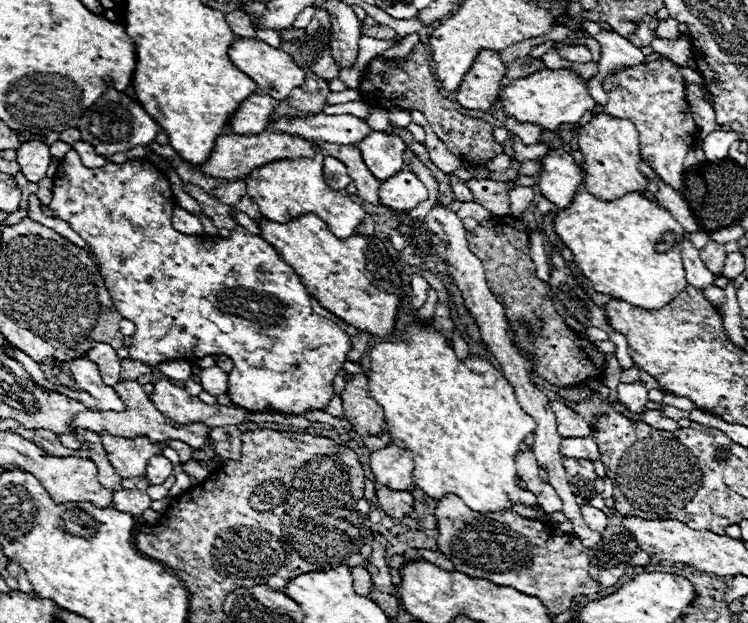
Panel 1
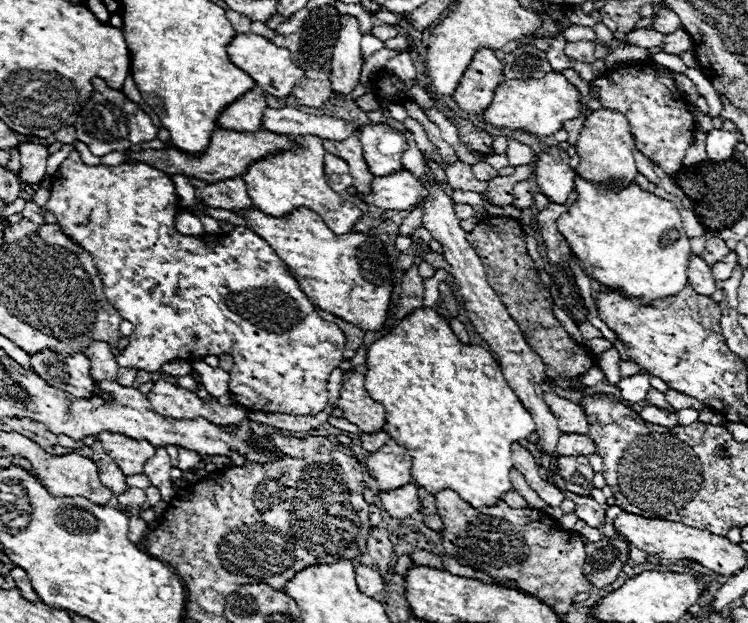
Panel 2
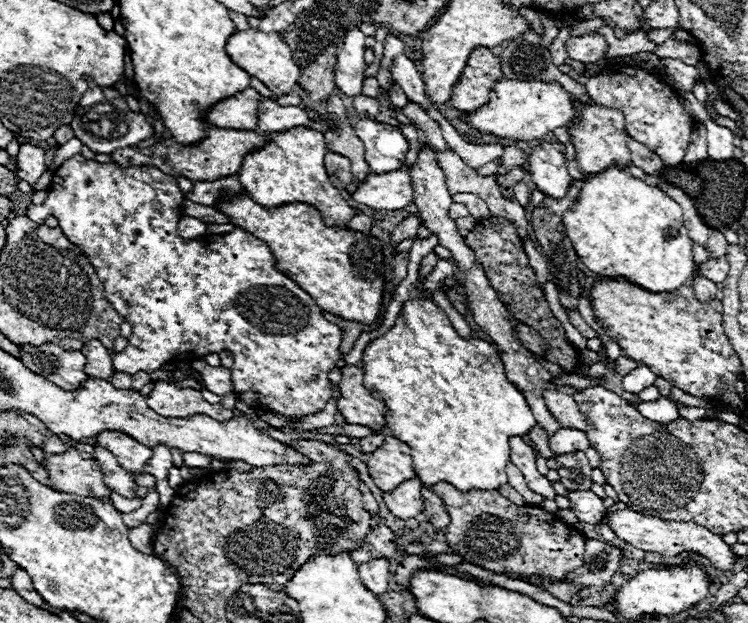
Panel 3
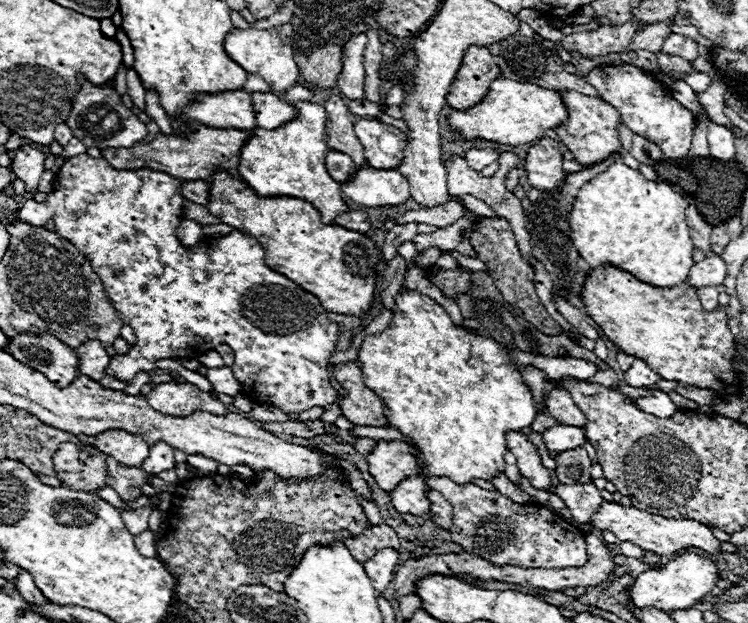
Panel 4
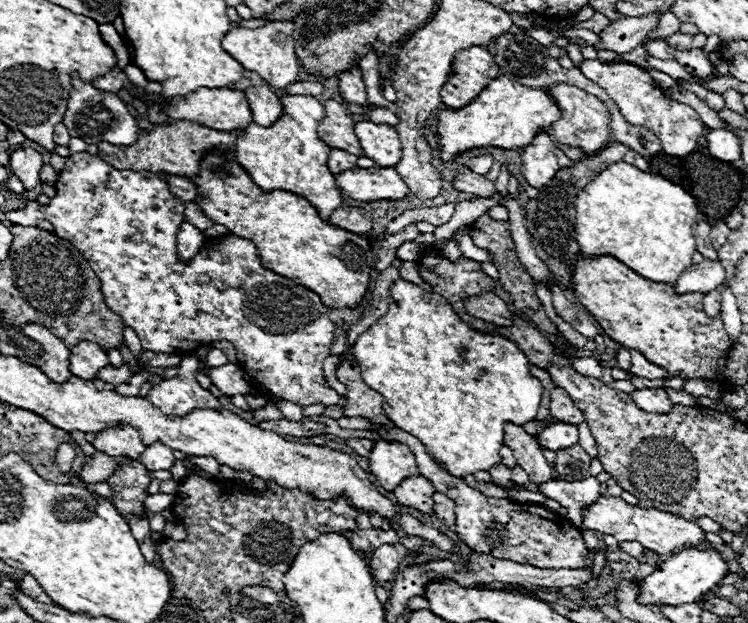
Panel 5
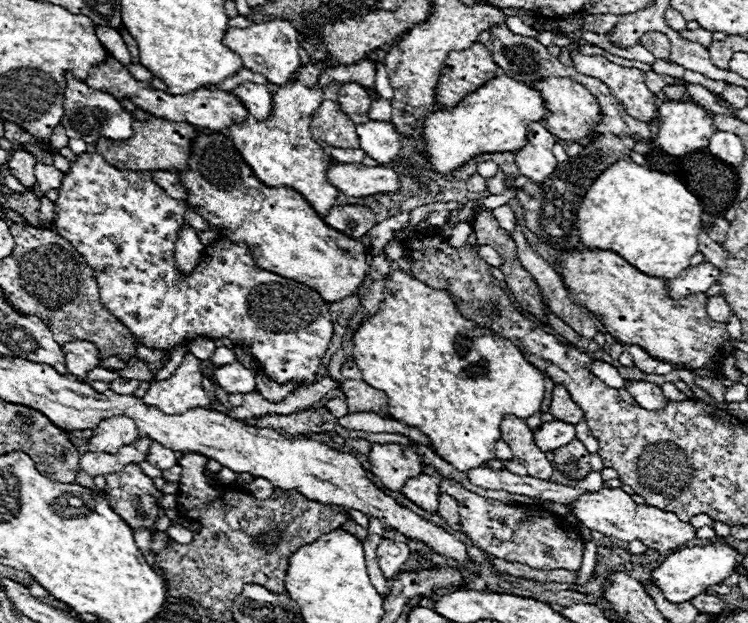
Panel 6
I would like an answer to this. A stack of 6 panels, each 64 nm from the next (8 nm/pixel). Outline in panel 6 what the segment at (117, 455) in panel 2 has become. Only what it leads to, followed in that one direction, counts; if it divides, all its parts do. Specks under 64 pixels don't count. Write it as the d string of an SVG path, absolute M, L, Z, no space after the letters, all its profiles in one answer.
M118 416L118 418L108 418L98 424L98 428L94 430L94 436L90 438L90 446L92 450L118 454L122 446L130 446L138 438L140 436L134 422L126 416Z

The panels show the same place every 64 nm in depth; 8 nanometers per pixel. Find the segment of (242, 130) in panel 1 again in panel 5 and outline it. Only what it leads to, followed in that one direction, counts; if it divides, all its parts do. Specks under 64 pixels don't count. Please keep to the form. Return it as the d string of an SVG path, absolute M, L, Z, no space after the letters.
M202 88L194 94L188 94L186 98L174 98L172 106L166 106L162 100L162 110L172 120L188 120L198 122L202 126L214 128L214 130L244 130L252 122L252 110L248 106L248 98L242 90L228 90L228 88Z

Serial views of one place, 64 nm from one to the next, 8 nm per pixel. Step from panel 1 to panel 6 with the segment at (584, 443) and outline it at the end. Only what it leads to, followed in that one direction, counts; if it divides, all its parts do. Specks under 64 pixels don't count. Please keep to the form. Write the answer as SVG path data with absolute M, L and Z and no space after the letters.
M560 420L540 424L540 428L534 432L534 440L542 452L552 452L556 448L562 448L570 444L574 438L576 438L576 428Z

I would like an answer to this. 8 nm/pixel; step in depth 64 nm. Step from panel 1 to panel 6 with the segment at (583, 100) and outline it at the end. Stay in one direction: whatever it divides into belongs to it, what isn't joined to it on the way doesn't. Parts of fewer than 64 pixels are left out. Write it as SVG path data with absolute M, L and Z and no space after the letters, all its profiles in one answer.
M498 76L480 90L466 96L458 106L438 110L424 120L424 140L428 146L426 160L436 172L450 174L476 154L482 152L516 152L528 144L530 122L542 122L548 116L542 94L508 76Z

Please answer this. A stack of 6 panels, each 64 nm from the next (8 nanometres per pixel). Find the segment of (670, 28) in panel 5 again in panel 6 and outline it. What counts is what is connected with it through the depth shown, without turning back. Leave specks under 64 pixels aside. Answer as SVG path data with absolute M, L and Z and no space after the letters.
M668 8L668 10L664 12L664 20L666 20L666 24L668 24L670 28L674 28L674 30L684 30L684 28L686 28L686 20L682 18L682 14L676 12L676 10L672 10L672 8Z

